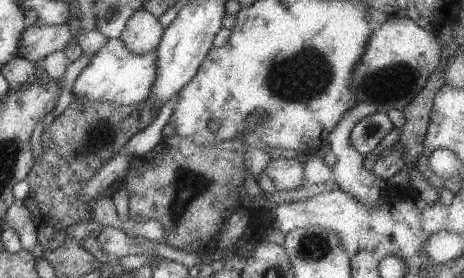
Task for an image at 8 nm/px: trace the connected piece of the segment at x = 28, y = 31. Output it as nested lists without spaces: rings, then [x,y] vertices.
[[[68,24],[32,25],[21,32],[17,54],[30,62],[39,62],[54,51],[64,51],[72,39]]]

